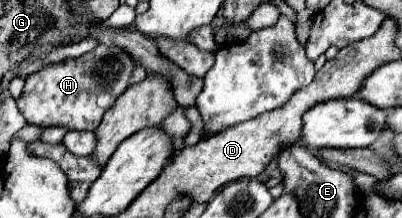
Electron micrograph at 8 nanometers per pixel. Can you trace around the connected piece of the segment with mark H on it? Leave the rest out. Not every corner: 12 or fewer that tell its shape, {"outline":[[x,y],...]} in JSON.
{"outline":[[99,44],[29,76],[17,108],[39,128],[95,130],[135,62]]}

